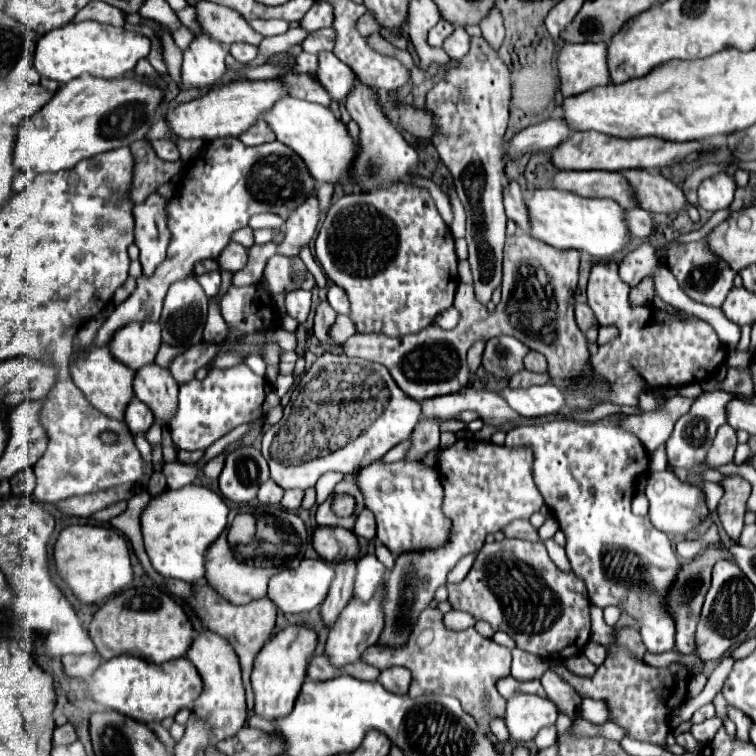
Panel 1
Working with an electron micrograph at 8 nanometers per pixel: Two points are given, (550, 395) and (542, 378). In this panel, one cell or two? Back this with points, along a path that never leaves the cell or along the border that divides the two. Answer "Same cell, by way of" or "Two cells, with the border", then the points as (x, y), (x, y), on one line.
Two cells, with the border (509, 384), (511, 387), (529, 388), (530, 386), (544, 385), (548, 382), (551, 382)

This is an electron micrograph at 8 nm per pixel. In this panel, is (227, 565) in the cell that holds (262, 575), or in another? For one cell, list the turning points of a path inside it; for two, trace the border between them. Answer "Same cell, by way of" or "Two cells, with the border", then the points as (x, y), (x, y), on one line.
Same cell, by way of (245, 579)

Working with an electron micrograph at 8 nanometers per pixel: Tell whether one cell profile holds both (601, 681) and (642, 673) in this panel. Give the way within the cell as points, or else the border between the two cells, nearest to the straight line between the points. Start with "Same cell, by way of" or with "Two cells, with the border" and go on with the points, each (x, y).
Same cell, by way of (631, 681)

